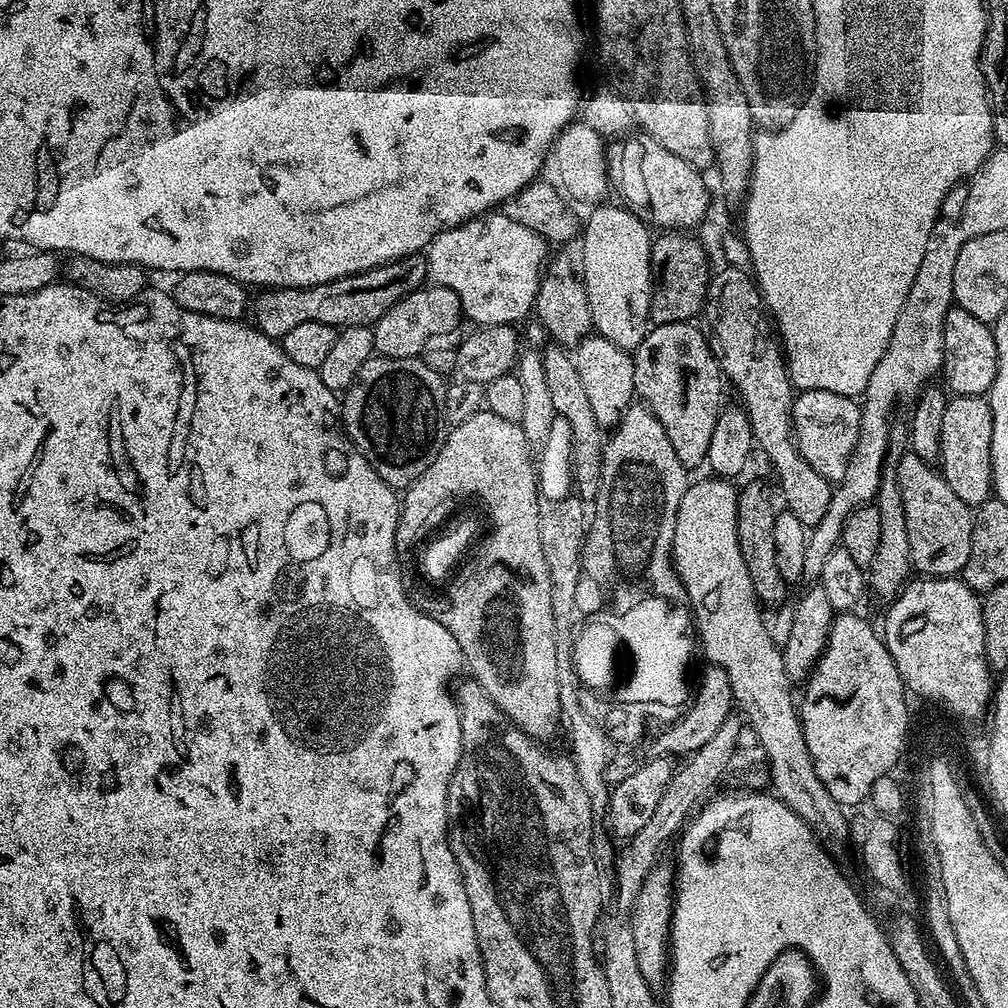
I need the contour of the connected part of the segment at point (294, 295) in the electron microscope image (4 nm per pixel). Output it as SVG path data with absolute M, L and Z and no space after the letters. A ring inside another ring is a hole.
M423 255L403 256L365 272L344 276L334 282L322 282L318 286L261 291L261 296L257 300L255 297L251 305L250 316L253 316L251 319L259 332L273 338L284 337L286 330L294 330L294 326L307 320L326 322L326 326L334 326L337 330L372 326L382 318L382 314L386 314L386 310L390 310L390 306L394 306L394 302L418 290L428 279L428 261Z

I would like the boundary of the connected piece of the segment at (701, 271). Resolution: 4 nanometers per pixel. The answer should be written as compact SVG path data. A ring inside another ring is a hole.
M664 230L652 241L652 259L659 262L654 276L648 319L653 325L688 322L705 307L708 299L708 262L710 253L688 230ZM694 236L694 237L692 237ZM660 260L664 260L660 264Z

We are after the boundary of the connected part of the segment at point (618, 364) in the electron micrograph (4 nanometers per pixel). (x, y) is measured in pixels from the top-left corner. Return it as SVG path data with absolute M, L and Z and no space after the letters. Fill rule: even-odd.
M589 334L575 345L574 359L578 370L578 379L586 389L586 398L590 401L594 418L598 418L601 428L615 429L622 414L634 403L636 387L634 386L632 352L614 346L614 342L610 342L598 334Z

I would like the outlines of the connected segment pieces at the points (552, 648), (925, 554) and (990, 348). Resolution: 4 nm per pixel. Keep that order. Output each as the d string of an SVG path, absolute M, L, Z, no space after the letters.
M481 410L478 414L474 414L474 418L466 418L466 422L462 422L461 424L455 425L445 435L444 445L438 450L438 458L434 458L434 462L430 462L430 466L426 466L426 470L424 473L417 478L415 482L412 483L410 487L403 493L402 496L402 512L405 517L408 516L416 516L420 512L420 504L437 504L437 506L443 506L447 504L450 500L451 496L454 494L471 494L471 493L480 493L480 497L484 496L486 500L488 500L488 504L492 505L492 512L495 512L496 518L496 535L492 536L492 540L488 541L488 544L484 545L484 549L480 551L480 557L477 557L476 560L473 561L473 564L470 565L470 570L468 571L468 576L456 580L455 587L451 587L451 596L448 596L448 599L444 597L437 597L433 595L431 597L429 593L429 589L425 586L425 583L421 581L421 579L417 576L417 573L403 571L400 575L400 581L403 582L403 592L407 594L409 602L415 605L417 609L420 611L424 611L428 614L428 616L434 618L436 621L441 622L442 626L446 626L446 630L450 631L450 634L454 634L454 638L458 638L458 646L462 650L462 654L464 656L463 661L465 662L466 668L468 664L468 668L471 672L471 679L476 680L480 684L480 692L483 695L491 698L495 704L500 707L500 711L504 712L508 717L512 719L512 721L518 725L520 729L525 732L528 736L532 737L533 740L537 742L548 742L548 739L551 738L552 735L555 734L556 731L561 731L562 728L562 717L560 714L560 663L558 662L558 658L556 657L556 631L554 630L554 610L552 609L552 603L550 602L550 574L548 573L548 567L546 566L546 558L542 554L542 542L540 541L540 501L542 499L540 492L538 491L537 485L537 465L534 463L534 452L533 449L529 447L527 442L526 434L523 433L522 428L519 423L515 420L507 420L506 418L498 418L498 414L494 414L493 412L489 412L487 410Z
M911 450L905 451L895 465L896 480L902 490L902 502L906 514L908 537L912 543L912 566L921 577L955 576L959 577L966 566L966 558L970 558L970 542L972 541L973 509L950 486L943 475L929 461L923 460Z
M954 306L946 314L944 323L944 366L942 380L949 393L957 396L984 396L996 377L996 333L989 325L982 323L974 314L966 314Z

